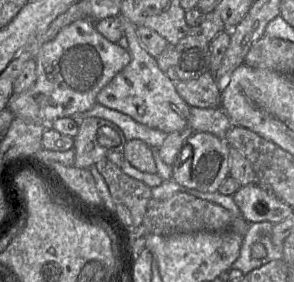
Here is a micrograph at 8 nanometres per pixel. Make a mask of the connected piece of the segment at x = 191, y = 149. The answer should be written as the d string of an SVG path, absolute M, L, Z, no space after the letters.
M194 132L188 137L172 164L171 179L181 186L199 192L217 192L229 176L229 145L224 139L207 132Z

